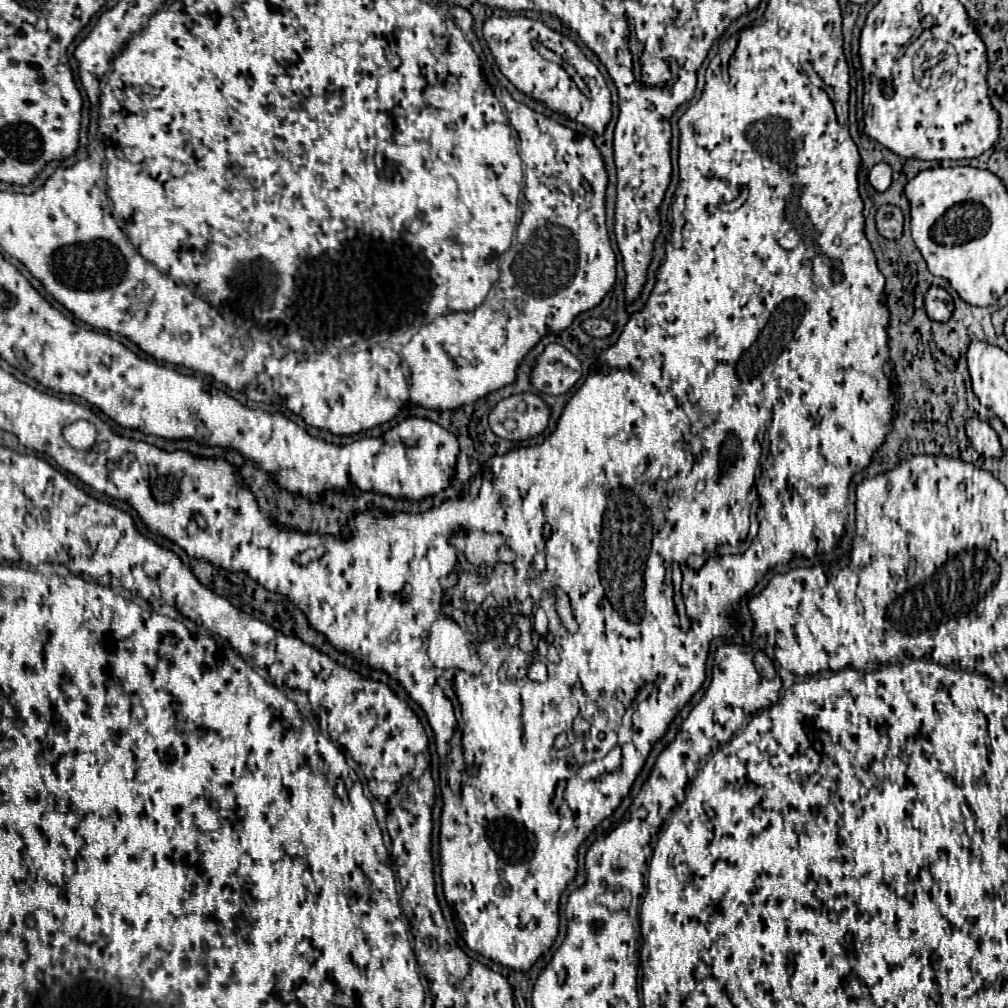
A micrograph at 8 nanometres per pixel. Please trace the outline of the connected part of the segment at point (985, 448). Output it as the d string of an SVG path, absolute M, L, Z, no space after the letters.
M970 418L966 420L966 436L972 444L972 448L982 456L1002 456L1002 444L996 436L996 432L982 420Z

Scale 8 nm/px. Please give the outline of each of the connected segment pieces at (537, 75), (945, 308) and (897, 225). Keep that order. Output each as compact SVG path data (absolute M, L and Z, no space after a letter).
M526 16L488 18L482 34L502 74L522 92L542 100L548 108L566 114L586 128L602 134L612 118L610 90L598 68L584 56L574 40Z
M932 286L926 296L924 296L924 306L926 306L926 314L930 320L936 322L946 322L954 310L952 304L952 296L944 290L944 288L936 288Z
M880 206L876 212L876 228L888 240L898 240L902 236L904 216L896 206Z

